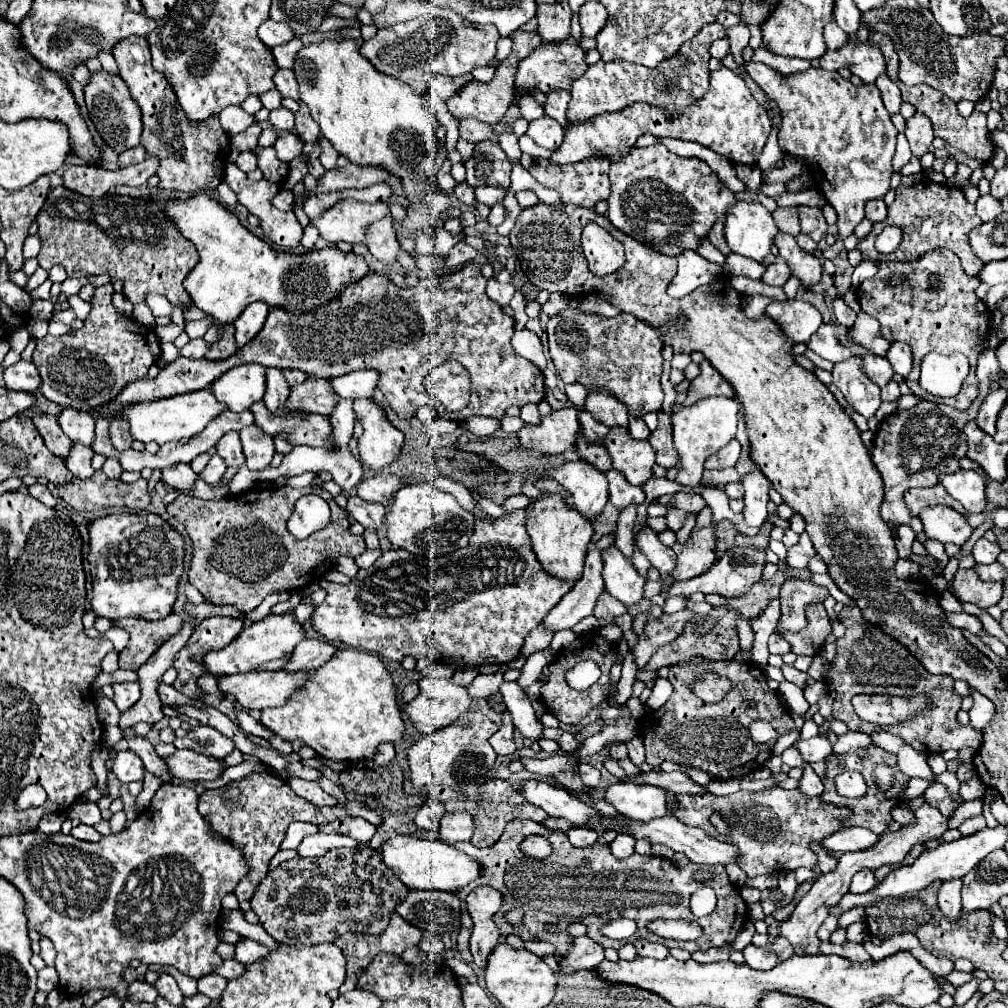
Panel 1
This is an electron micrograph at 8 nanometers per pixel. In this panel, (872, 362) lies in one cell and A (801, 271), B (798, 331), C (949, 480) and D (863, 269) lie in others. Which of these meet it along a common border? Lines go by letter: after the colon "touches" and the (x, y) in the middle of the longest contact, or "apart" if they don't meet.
A: apart
B: apart
C: apart
D: apart

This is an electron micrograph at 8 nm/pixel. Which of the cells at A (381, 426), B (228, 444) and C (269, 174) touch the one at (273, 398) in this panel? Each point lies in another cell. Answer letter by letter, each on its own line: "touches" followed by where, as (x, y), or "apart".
A: apart
B: apart
C: apart

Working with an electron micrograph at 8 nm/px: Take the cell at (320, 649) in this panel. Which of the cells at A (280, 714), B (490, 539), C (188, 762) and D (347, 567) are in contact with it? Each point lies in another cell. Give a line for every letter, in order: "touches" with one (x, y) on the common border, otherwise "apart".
A: touches (328, 660)
B: touches (327, 639)
C: apart
D: apart

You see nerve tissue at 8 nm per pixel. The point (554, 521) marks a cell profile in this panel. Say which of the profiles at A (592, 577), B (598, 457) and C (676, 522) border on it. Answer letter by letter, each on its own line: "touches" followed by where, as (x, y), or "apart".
A: touches (583, 566)
B: apart
C: apart

